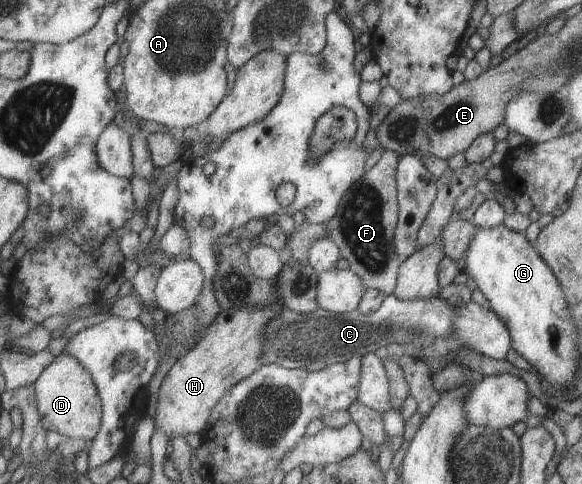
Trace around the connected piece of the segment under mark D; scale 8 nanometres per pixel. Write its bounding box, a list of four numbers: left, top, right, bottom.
[32,352,101,443]

